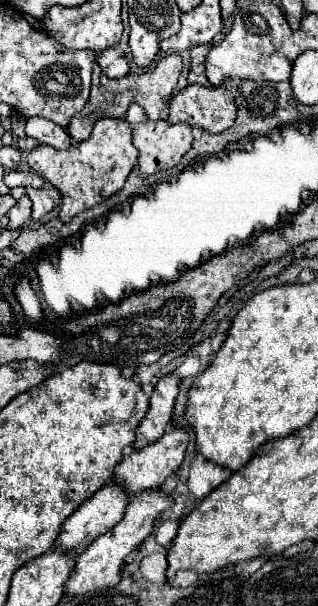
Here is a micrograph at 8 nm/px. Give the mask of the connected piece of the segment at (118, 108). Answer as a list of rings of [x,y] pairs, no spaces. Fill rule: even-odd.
[[[95,52],[95,60],[92,68],[92,92],[90,92],[90,100],[88,104],[70,120],[68,124],[68,134],[76,140],[76,142],[82,142],[90,136],[96,120],[100,118],[108,118],[108,116],[114,116],[114,118],[124,118],[126,116],[126,110],[132,102],[140,104],[146,112],[146,116],[150,120],[160,120],[160,112],[168,106],[170,98],[172,98],[172,90],[178,82],[178,76],[180,76],[180,70],[182,70],[182,56],[180,54],[168,54],[164,56],[154,70],[150,72],[144,72],[144,74],[126,74],[122,78],[108,78],[100,66],[97,64],[97,57],[99,52]]]

